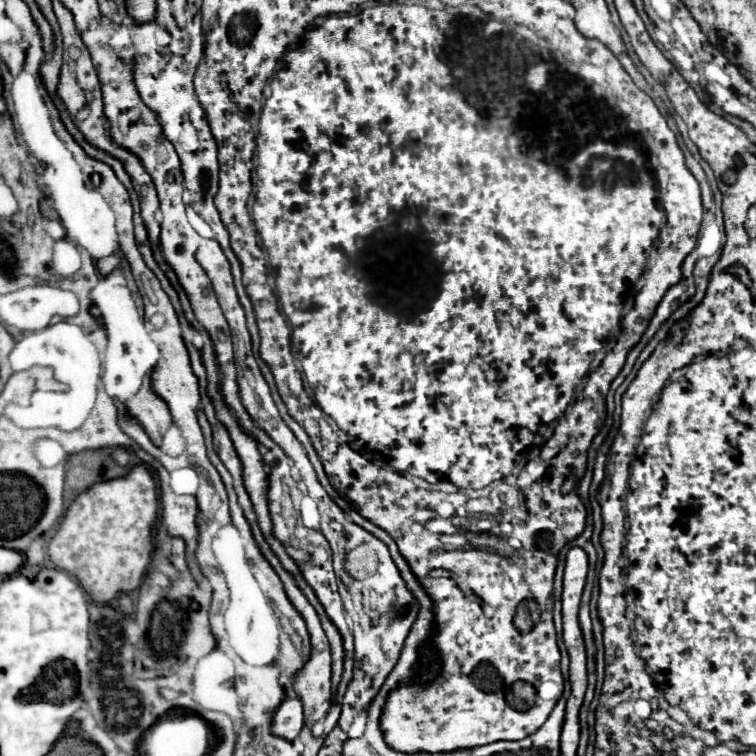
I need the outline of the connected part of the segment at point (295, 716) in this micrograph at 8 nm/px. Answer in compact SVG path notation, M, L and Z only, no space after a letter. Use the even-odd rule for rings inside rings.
M287 696L275 714L275 722L273 722L271 730L277 736L283 736L287 740L295 740L299 736L303 724L305 724L305 716L303 716L303 708L301 708L299 698Z

